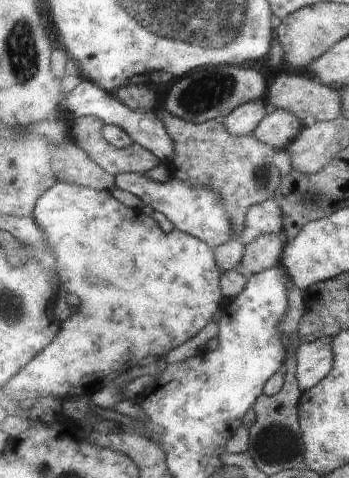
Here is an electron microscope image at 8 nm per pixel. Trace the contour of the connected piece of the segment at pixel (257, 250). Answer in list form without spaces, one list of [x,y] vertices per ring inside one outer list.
[[[264,234],[247,244],[243,263],[253,274],[282,266],[288,240],[284,235]]]

